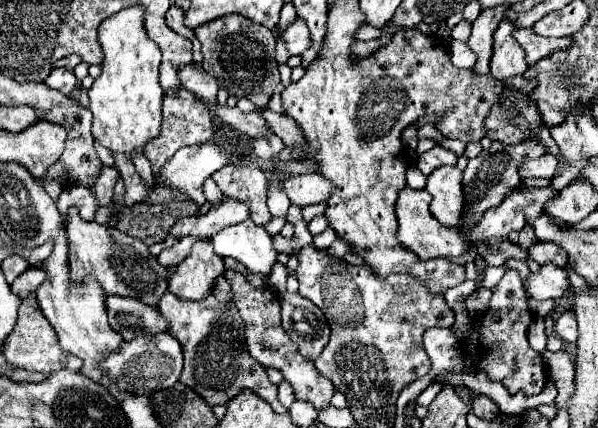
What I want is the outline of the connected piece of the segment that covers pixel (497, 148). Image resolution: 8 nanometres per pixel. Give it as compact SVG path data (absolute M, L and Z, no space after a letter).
M535 139L531 141L523 141L519 145L503 145L503 143L497 143L493 141L493 145L487 149L487 151L481 151L475 159L469 159L469 165L467 169L463 171L463 191L465 191L465 227L461 227L465 239L471 241L469 237L469 229L475 227L475 223L481 219L483 211L501 203L503 197L509 193L507 189L509 187L517 187L517 183L521 183L521 179L513 177L517 175L519 167L523 165L525 161L525 155L527 159L535 159L535 157L541 157L549 153L547 147Z

